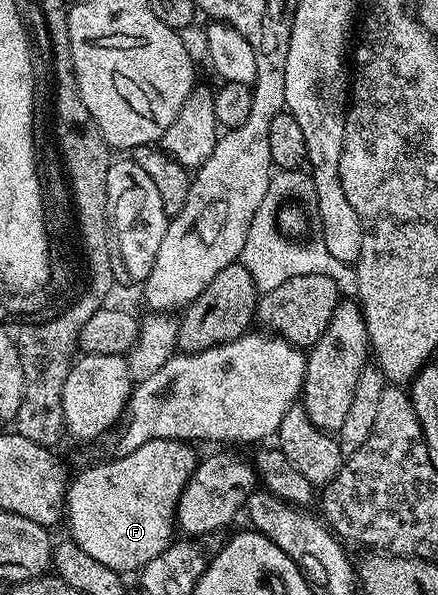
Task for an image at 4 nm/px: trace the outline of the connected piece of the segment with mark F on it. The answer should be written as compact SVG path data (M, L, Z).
M152 439L144 447L136 447L132 455L103 460L102 465L86 469L78 478L69 482L66 491L65 524L70 524L69 536L88 556L104 563L112 571L121 575L137 574L156 555L160 555L175 540L176 510L188 479L198 465L199 454L193 453L185 441L172 439Z

